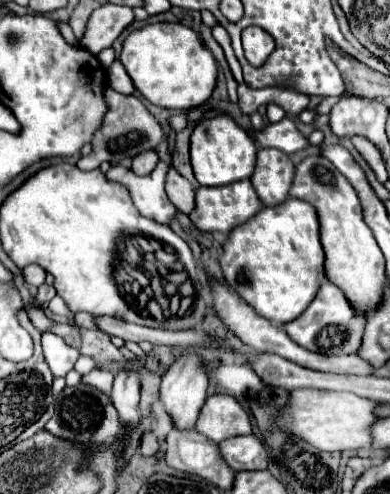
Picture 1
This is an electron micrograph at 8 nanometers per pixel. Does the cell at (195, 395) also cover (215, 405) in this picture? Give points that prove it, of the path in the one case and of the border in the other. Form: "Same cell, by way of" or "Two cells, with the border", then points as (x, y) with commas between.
Two cells, with the border (194, 430), (195, 423), (199, 418), (199, 413), (201, 412), (201, 409), (203, 408), (203, 405), (205, 404), (205, 401), (208, 397)

